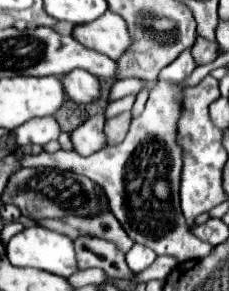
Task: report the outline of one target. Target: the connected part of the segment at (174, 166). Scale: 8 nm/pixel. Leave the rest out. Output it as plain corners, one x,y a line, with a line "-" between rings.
185,50
165,66
159,74
159,84
151,90
147,106
139,118
131,122
127,138
117,144
99,150
91,156
79,156
77,152
57,150
53,154
23,154
19,162
23,168
49,166
59,170
69,170
75,174
83,174
103,186
111,212
121,222
123,230
137,244
151,248
157,256
171,256
177,262
187,262
193,258
207,256
213,246
209,242
201,242
191,228
187,226
181,208
179,208
179,176
181,176
181,148
177,146
177,118
179,118
179,102
181,88
171,86
171,80
183,80
197,68
191,52

